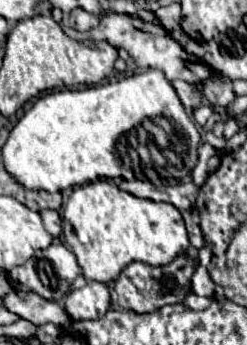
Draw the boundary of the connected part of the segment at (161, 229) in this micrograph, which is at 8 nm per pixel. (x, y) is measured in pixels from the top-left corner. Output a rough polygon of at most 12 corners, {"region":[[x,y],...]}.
{"region":[[107,179],[74,187],[64,241],[86,281],[190,247],[182,213]]}

